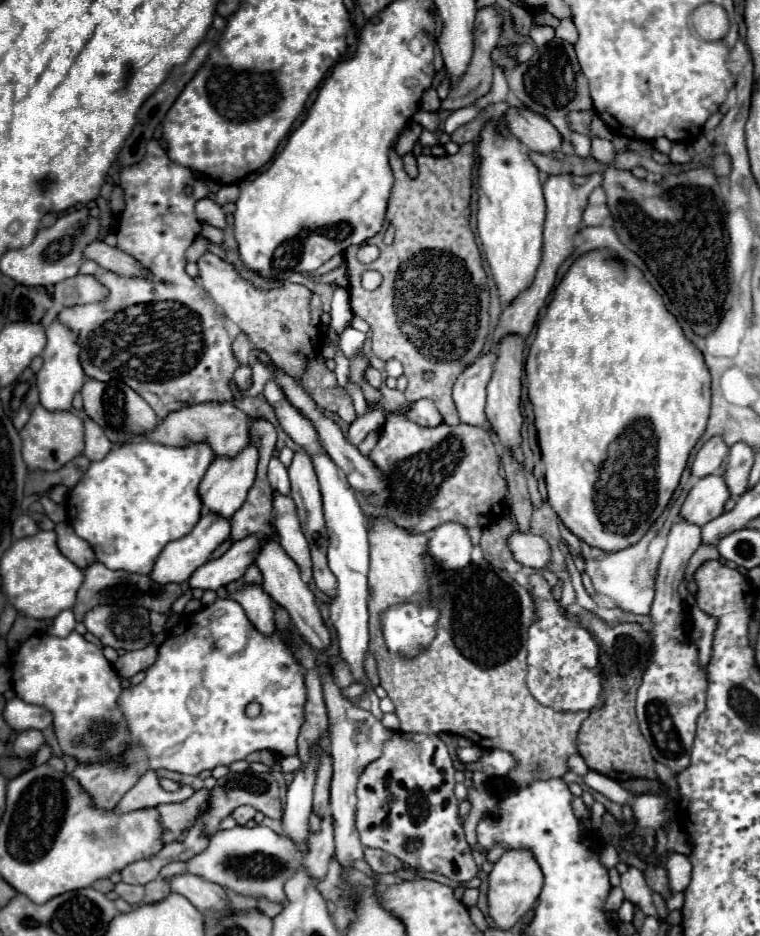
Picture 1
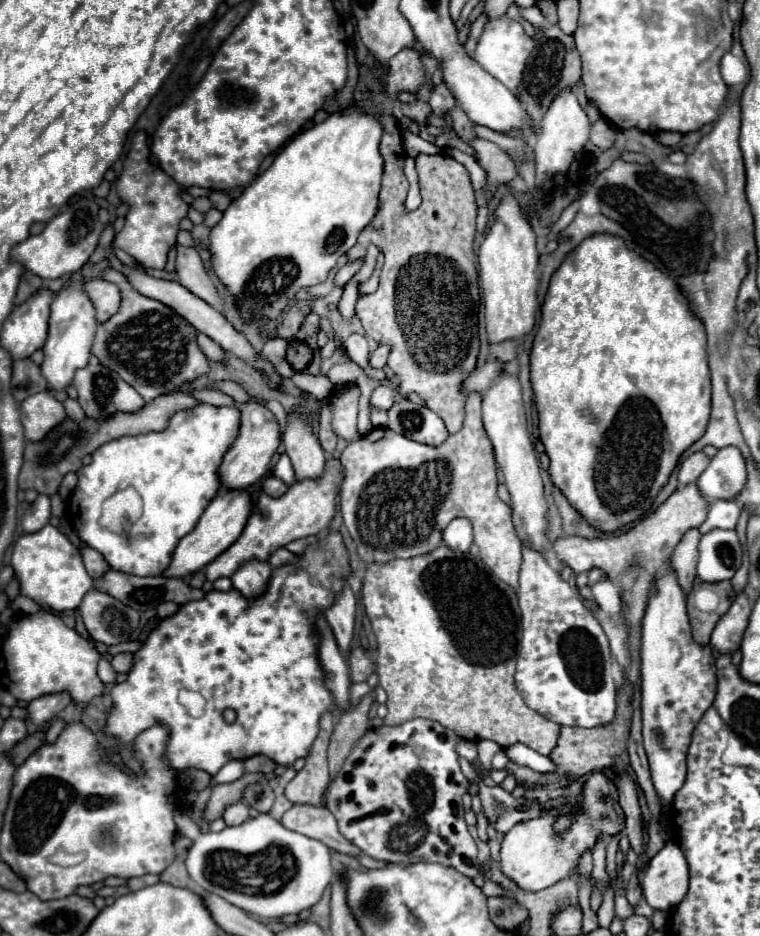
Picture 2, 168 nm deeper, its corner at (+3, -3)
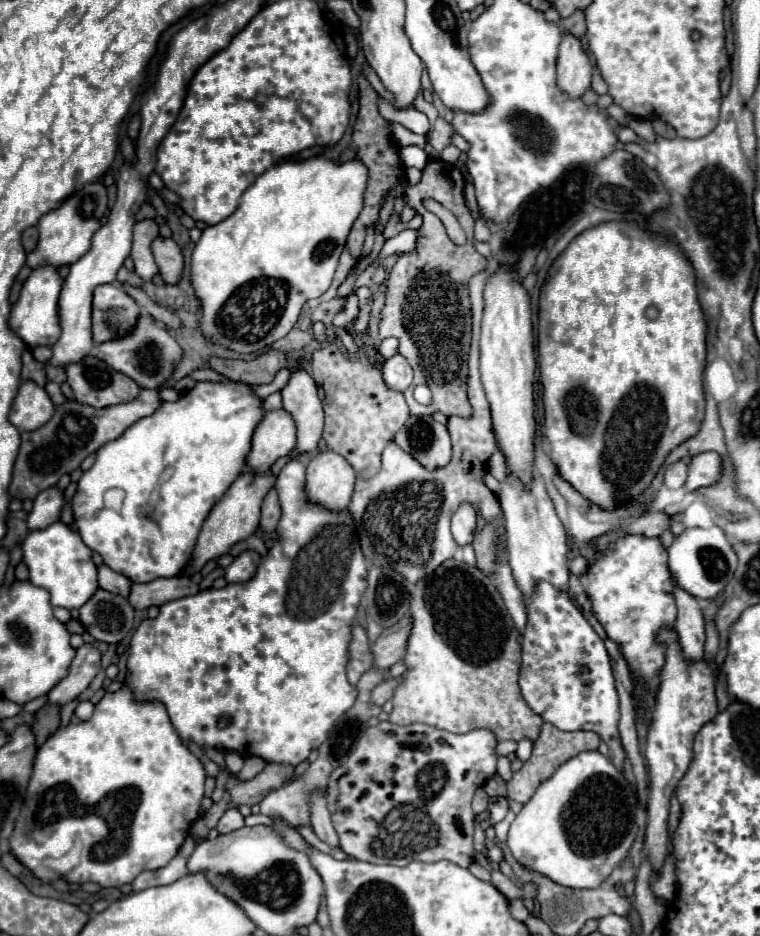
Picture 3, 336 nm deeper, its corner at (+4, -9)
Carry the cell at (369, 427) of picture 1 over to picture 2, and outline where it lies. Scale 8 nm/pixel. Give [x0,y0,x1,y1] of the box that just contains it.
[370,385,394,411]

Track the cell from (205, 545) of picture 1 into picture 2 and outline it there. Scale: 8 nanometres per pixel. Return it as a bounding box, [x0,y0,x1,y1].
[162,491,252,577]

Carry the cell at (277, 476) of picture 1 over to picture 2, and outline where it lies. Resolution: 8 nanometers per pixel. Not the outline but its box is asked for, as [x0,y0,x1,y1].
[262,477,290,497]

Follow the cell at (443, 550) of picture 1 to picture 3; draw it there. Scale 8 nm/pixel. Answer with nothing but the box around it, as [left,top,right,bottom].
[451,503,477,545]

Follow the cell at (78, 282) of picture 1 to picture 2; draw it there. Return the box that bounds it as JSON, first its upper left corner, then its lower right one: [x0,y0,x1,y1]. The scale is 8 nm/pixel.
[82,279,120,323]

